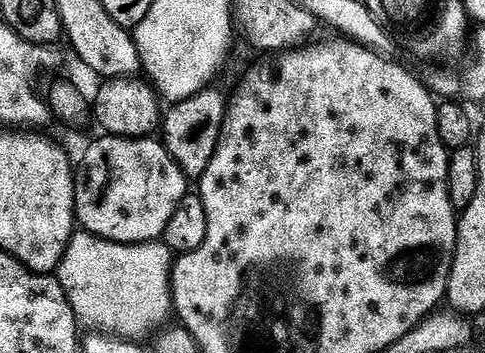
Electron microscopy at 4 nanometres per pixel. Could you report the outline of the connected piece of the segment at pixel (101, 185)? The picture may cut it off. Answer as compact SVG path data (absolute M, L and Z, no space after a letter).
M102 135L99 138L99 141L94 141L87 147L86 154L82 157L82 166L79 164L76 169L76 176L74 178L74 215L77 224L85 232L92 234L93 237L100 237L104 241L115 241L118 245L144 245L157 242L165 234L168 227L168 219L172 219L178 204L188 196L188 189L186 189L188 178L182 174L178 165L172 160L170 153L167 152L161 140L112 137L109 135Z

